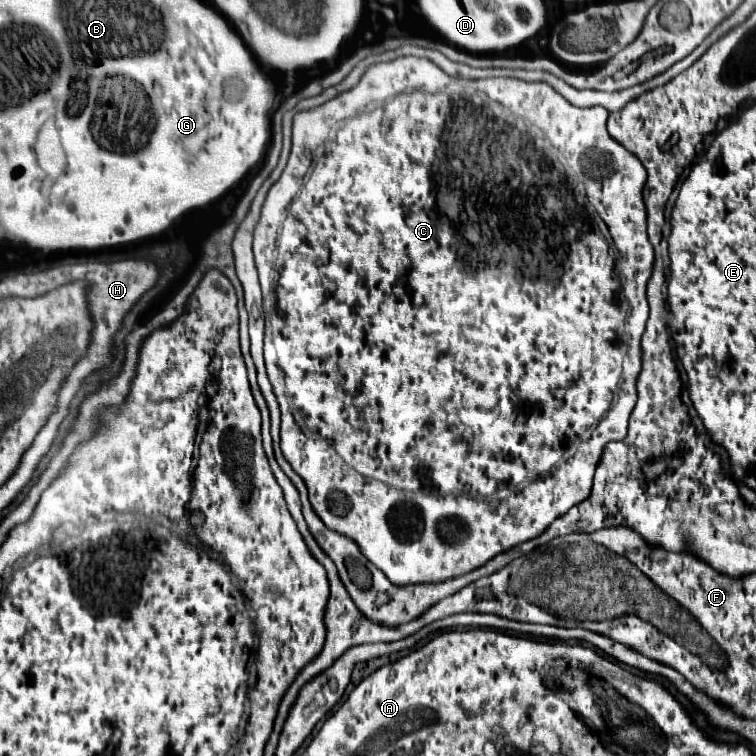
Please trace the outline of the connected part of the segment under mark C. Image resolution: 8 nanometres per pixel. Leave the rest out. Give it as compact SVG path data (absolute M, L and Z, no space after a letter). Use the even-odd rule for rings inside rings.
M436 70L436 86L432 90L444 88L446 92L422 92L418 88L416 90L410 88L410 92L408 92L406 88L402 90L402 82L394 82L394 86L390 86L390 78L386 78L386 88L376 90L376 92L370 90L370 98L366 96L368 86L366 86L366 90L362 86L360 88L356 86L352 92L344 92L338 98L334 98L334 100L330 100L330 102L326 102L318 108L298 112L294 116L294 122L292 122L292 152L290 152L288 164L286 164L282 176L278 178L278 182L268 190L266 202L262 206L262 216L260 216L258 226L254 230L254 256L256 256L256 268L258 274L260 274L260 286L262 296L264 296L264 314L270 322L274 346L276 346L276 352L278 352L278 358L276 358L276 354L268 354L268 356L264 356L264 361L268 379L273 386L281 411L281 450L284 452L286 460L290 462L290 466L294 468L294 472L306 482L310 504L312 504L314 512L322 518L322 522L328 528L350 536L360 546L362 554L376 568L380 568L392 584L398 584L398 586L420 584L420 582L442 582L446 578L466 574L466 572L486 564L496 554L506 552L506 550L510 550L510 548L514 548L514 546L518 546L526 540L540 536L546 530L546 526L550 526L550 522L554 522L558 516L568 512L578 502L586 500L586 496L590 494L590 488L592 488L592 478L594 478L594 470L596 470L596 464L600 460L602 448L608 442L618 442L626 436L628 418L630 418L632 408L636 406L636 378L638 378L638 372L640 372L640 352L642 352L640 350L640 338L644 334L646 320L648 320L646 284L652 276L654 250L652 250L652 244L648 242L646 206L642 202L642 188L646 184L646 170L638 162L638 158L634 158L634 154L630 154L624 146L620 146L616 140L610 138L610 134L606 130L606 118L608 118L606 110L602 106L594 106L594 108L572 106L568 100L564 100L560 94L554 92L554 88L550 88L544 82L524 82L524 80L514 80L514 78L500 78L498 80L498 94L488 92L486 96L474 94L474 90L470 90L468 86L460 86L460 84L456 86L456 84L458 84L456 78L444 76L440 70ZM584 196L590 198L592 204L594 204L589 214L586 210L586 204L584 204ZM438 202L452 202L452 220L438 206Z

